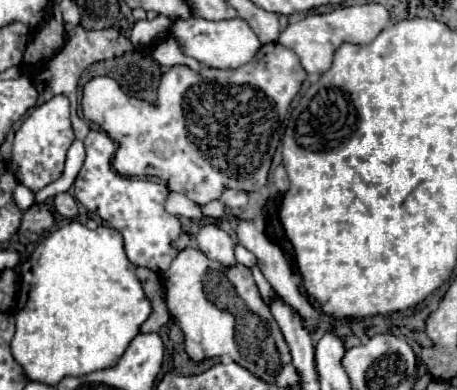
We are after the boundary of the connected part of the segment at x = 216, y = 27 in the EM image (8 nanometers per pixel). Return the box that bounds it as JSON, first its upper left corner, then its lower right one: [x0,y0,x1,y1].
[172,17,262,69]

